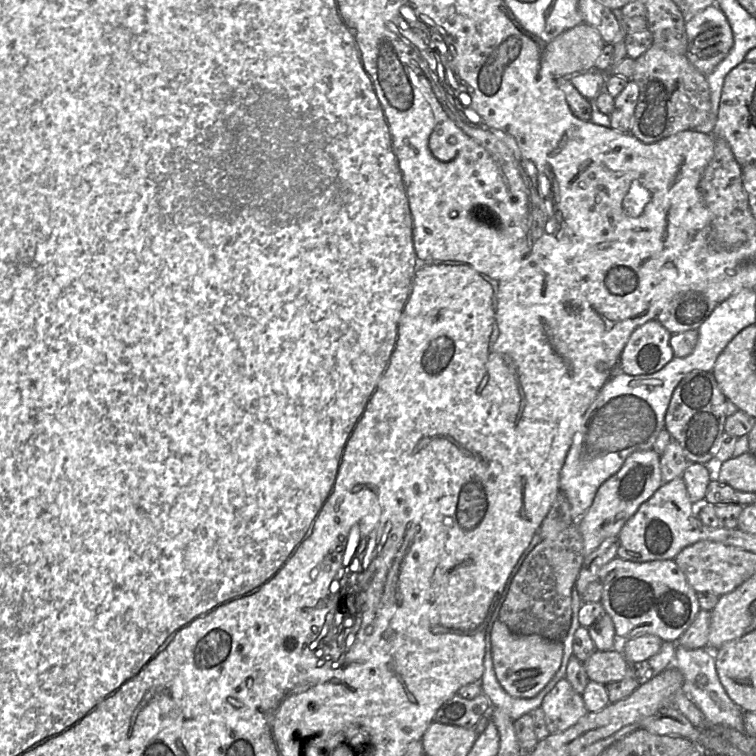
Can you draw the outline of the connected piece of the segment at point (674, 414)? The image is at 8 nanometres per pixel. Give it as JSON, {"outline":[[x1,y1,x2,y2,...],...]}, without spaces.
{"outline":[[695,370,688,373,675,388,665,416,665,429,678,442,689,463,714,462,727,418,726,397,711,372]]}

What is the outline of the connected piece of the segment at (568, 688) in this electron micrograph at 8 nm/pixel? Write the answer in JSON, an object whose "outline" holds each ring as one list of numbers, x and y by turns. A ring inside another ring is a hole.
{"outline":[[565,677,543,698,541,709,550,734,569,729,588,713,582,696]]}

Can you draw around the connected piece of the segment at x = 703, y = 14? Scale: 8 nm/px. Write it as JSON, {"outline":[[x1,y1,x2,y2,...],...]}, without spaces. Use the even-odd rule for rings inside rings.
{"outline":[[710,6,686,19,685,56,704,76,709,75,730,52,732,29,723,12]]}

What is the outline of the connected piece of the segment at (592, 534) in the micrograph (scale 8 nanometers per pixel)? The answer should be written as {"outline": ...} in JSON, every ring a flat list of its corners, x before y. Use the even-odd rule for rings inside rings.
{"outline":[[653,449,630,454,622,467,602,483,589,509,580,519,577,519,585,557,605,539,617,537,624,524,637,512,640,505,648,500,662,484,660,456]]}

